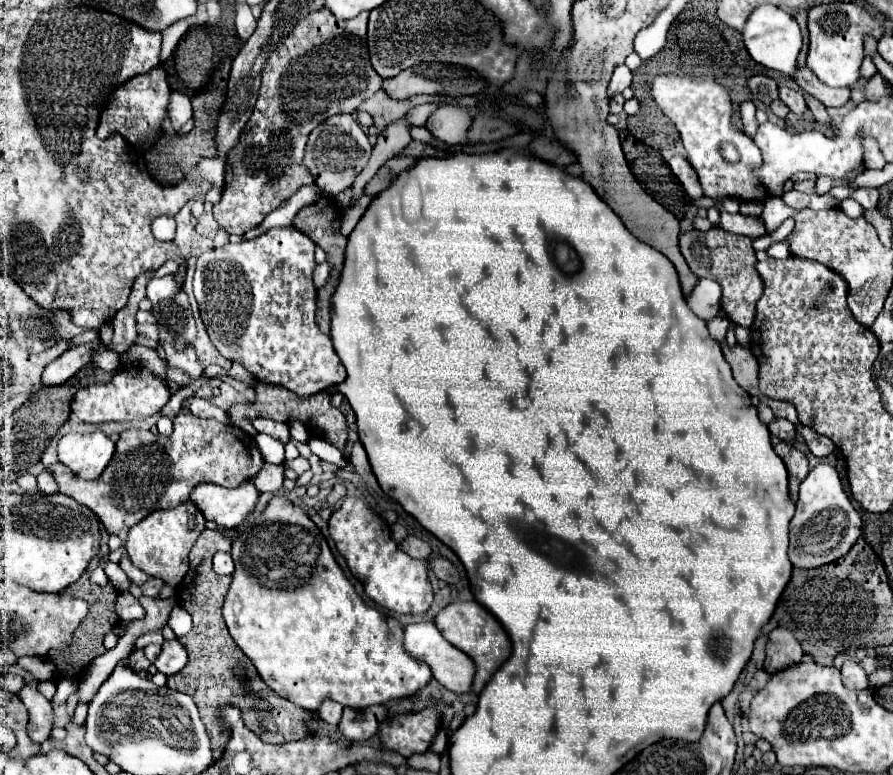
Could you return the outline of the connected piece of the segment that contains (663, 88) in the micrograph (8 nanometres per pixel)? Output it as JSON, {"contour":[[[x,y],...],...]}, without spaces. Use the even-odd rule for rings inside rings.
{"contour":[[[658,76],[652,86],[652,96],[658,108],[676,124],[680,138],[686,148],[686,158],[698,172],[700,184],[710,198],[740,196],[742,200],[760,200],[768,192],[760,186],[754,176],[754,168],[760,166],[760,150],[744,132],[732,128],[730,118],[733,105],[728,92],[712,78],[690,78],[690,76]],[[732,142],[740,152],[740,162],[730,164],[720,156],[720,144]]]}

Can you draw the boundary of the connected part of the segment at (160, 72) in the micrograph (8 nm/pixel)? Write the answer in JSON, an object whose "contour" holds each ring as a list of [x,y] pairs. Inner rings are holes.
{"contour":[[[156,66],[146,74],[138,74],[138,76],[130,78],[128,82],[118,86],[116,92],[110,94],[110,100],[100,114],[100,122],[96,128],[98,138],[108,138],[118,132],[132,144],[154,140],[158,136],[160,124],[168,112],[168,96],[170,96],[170,88],[168,88],[166,72],[162,66]]]}

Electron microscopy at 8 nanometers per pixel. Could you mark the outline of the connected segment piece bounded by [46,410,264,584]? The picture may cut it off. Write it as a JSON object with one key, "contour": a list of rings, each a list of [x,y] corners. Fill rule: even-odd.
{"contour":[[[180,410],[180,414],[174,418],[174,432],[170,436],[152,434],[150,430],[140,428],[122,432],[120,440],[116,442],[116,460],[112,458],[104,474],[96,480],[76,478],[76,474],[72,474],[60,462],[52,464],[46,470],[54,476],[60,494],[66,494],[94,510],[102,520],[106,532],[122,540],[122,558],[118,564],[132,582],[144,584],[148,580],[148,574],[138,570],[130,562],[124,548],[128,530],[154,510],[174,508],[186,502],[190,490],[200,482],[214,482],[226,488],[236,488],[244,480],[258,474],[262,470],[262,464],[264,460],[258,446],[240,428],[216,420],[198,418],[186,410]]]}

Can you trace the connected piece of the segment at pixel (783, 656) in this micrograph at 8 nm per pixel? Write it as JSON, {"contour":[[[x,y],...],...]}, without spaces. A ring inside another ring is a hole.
{"contour":[[[774,628],[768,634],[768,644],[766,644],[766,660],[764,660],[764,670],[768,674],[776,674],[784,670],[786,666],[798,664],[802,660],[804,652],[796,638],[784,630],[784,628]]]}

